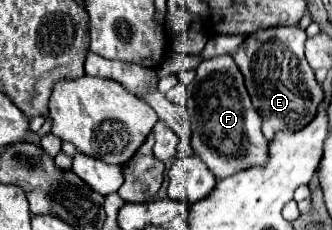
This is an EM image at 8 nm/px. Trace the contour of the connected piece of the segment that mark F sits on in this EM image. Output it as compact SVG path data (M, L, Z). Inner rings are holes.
M230 55L202 61L196 69L196 79L188 85L186 111L194 131L192 145L216 179L224 179L268 159L268 141L260 131L262 119L254 109L244 87L244 77Z

